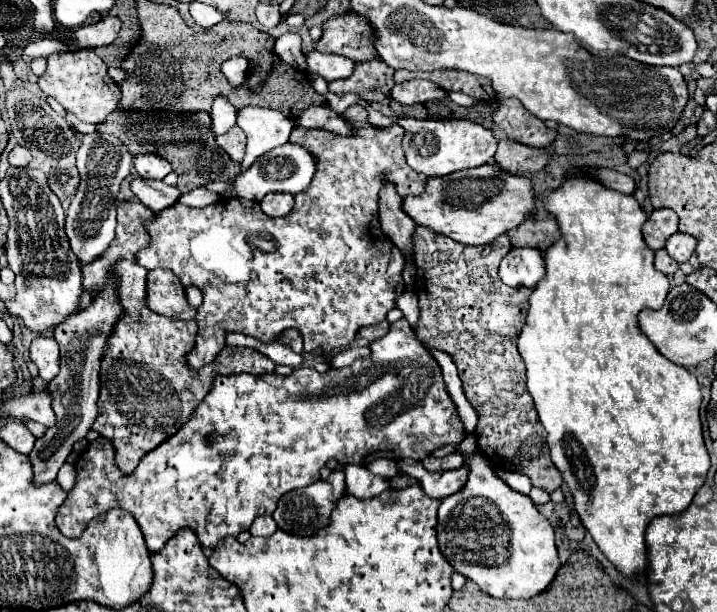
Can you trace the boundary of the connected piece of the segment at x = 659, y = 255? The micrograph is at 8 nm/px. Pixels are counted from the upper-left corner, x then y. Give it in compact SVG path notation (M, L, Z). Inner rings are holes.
M664 248L656 252L654 266L656 266L656 270L660 270L660 272L662 272L662 274L666 274L666 276L672 276L672 274L678 270L678 264L668 256L668 252L666 252Z

